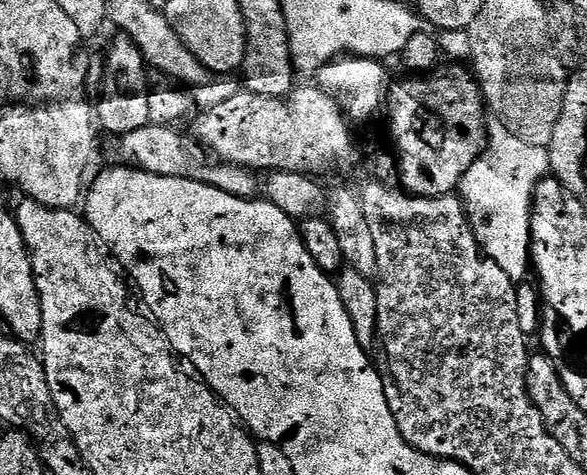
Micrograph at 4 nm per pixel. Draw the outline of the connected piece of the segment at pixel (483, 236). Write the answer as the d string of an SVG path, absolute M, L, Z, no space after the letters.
M494 120L488 126L485 150L462 178L460 197L478 245L482 247L483 254L500 264L516 284L525 279L522 277L532 266L530 216L534 188L550 173L550 151L547 147L524 144L524 140L512 136L502 122Z

